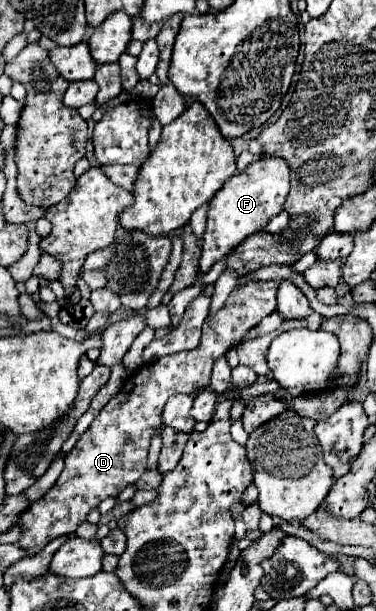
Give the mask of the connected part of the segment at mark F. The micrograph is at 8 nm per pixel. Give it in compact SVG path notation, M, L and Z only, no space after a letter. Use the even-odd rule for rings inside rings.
M265 157L251 163L245 171L233 175L225 187L211 199L207 229L203 235L203 255L199 263L201 277L225 255L229 255L243 239L261 231L275 215L283 211L289 195L289 167L279 157Z

